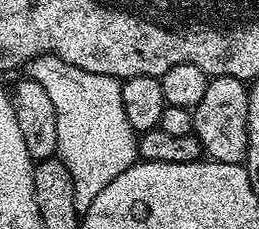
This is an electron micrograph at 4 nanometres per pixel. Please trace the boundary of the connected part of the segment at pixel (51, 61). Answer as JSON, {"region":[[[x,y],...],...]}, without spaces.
{"region":[[[39,55],[26,64],[25,71],[45,88],[53,100],[53,109],[57,109],[57,157],[73,177],[77,209],[80,213],[87,211],[105,185],[137,162],[137,132],[129,125],[122,104],[123,84],[114,75],[77,69],[56,55]]]}

